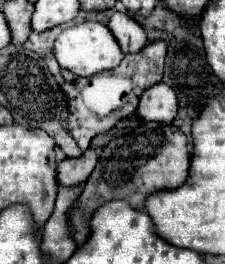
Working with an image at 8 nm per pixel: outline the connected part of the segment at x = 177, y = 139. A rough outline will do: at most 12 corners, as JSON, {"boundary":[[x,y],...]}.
{"boundary":[[142,122],[104,146],[70,212],[82,246],[108,200],[142,210],[188,178],[188,138]]}

